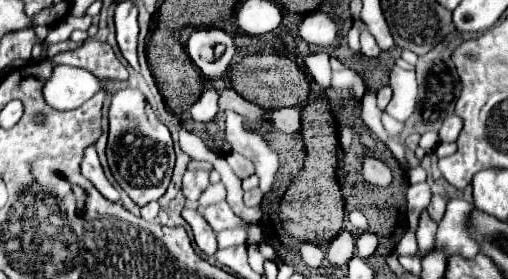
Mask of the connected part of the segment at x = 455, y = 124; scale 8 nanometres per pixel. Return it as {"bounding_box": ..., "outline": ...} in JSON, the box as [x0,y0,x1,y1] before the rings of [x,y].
{"bounding_box":[440,114,462,142],"outline":[[[452,114],[444,120],[444,124],[440,128],[440,140],[442,142],[456,142],[460,130],[462,130],[462,120],[456,114]]]}

